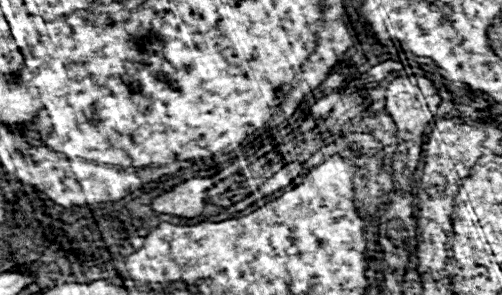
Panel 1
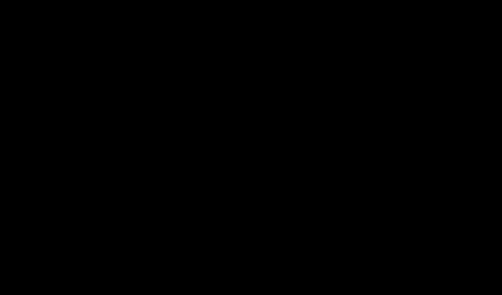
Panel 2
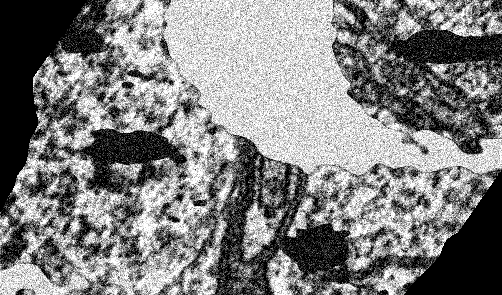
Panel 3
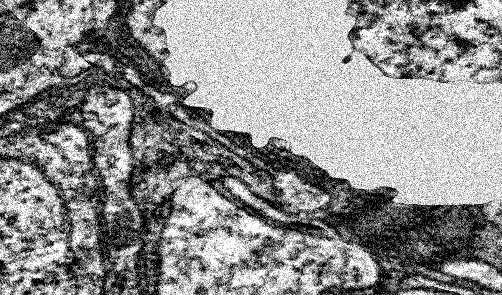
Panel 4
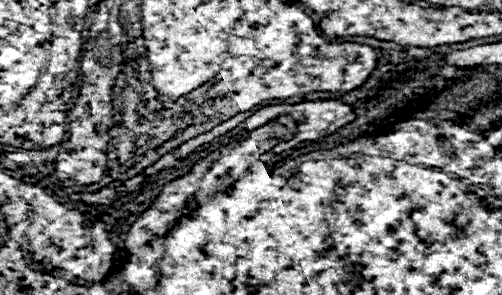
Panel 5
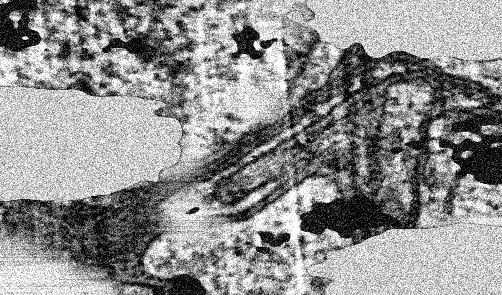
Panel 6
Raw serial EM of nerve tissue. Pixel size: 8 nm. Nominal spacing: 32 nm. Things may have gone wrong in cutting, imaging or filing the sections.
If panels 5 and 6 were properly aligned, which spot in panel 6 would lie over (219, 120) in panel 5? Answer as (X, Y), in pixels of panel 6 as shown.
(273, 152)

